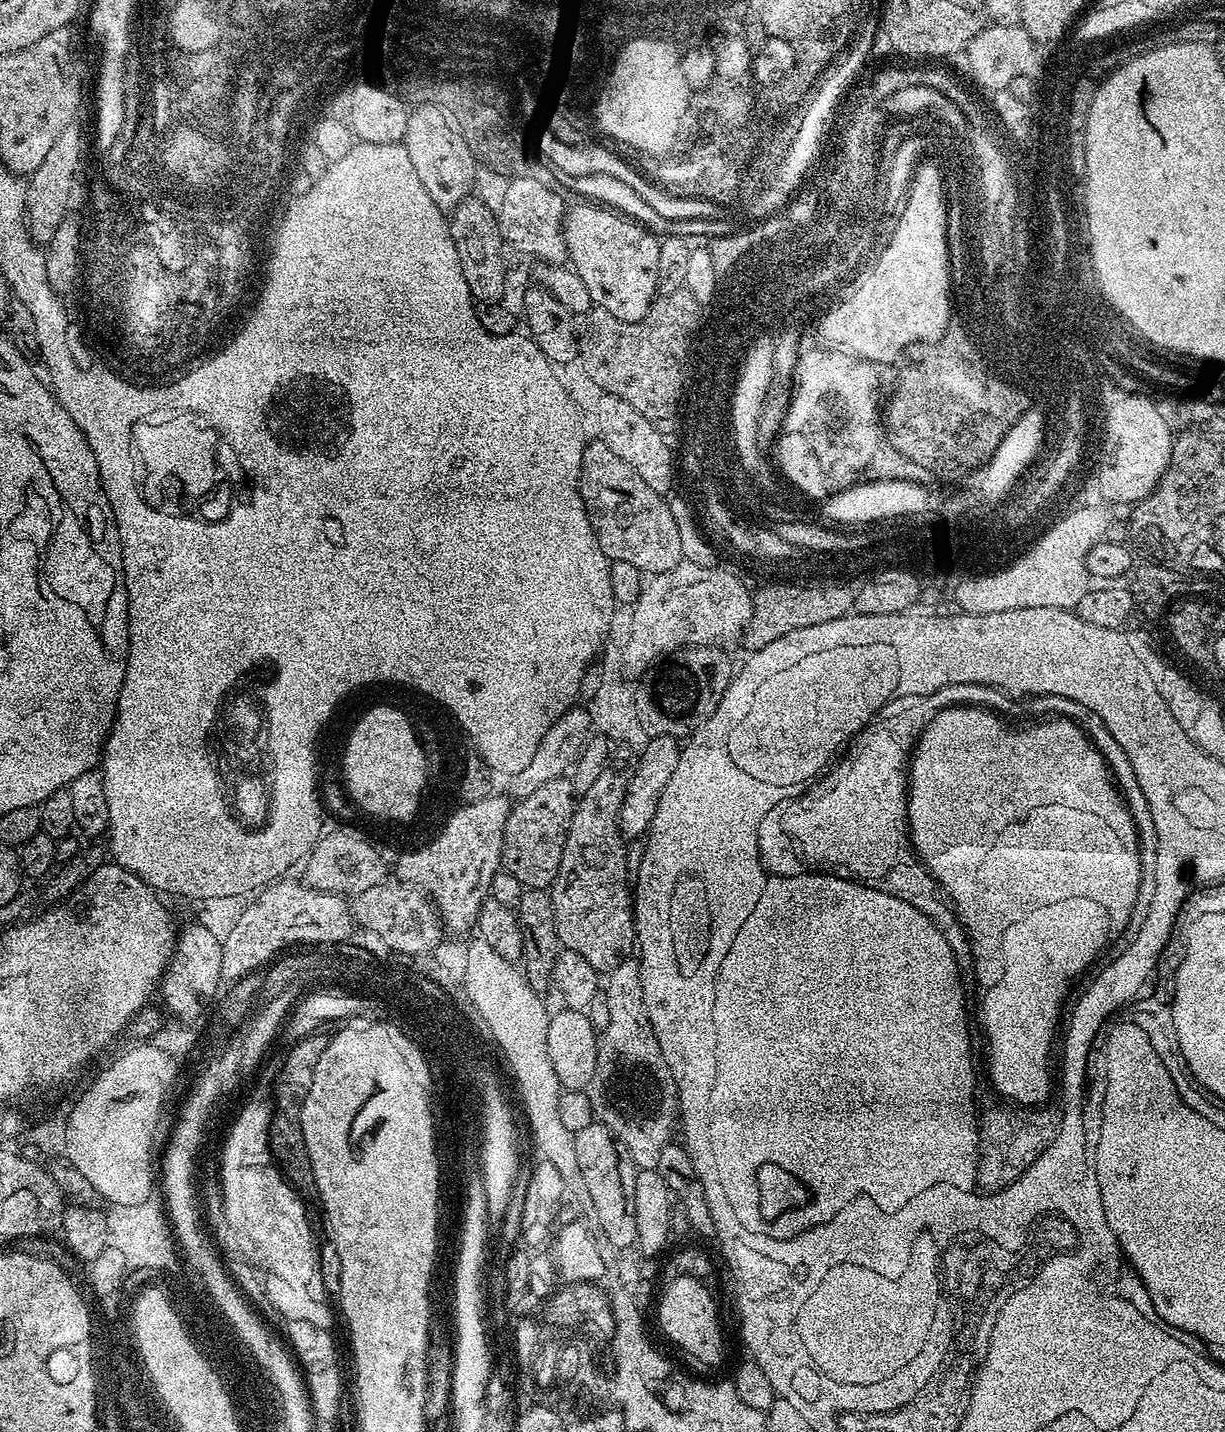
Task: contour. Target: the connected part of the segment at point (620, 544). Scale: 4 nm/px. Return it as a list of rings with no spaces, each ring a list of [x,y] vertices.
[[[599,438],[589,439],[584,445],[580,497],[609,561],[630,562],[642,574],[655,574],[674,570],[684,560],[678,523],[669,501],[638,478],[636,471]]]

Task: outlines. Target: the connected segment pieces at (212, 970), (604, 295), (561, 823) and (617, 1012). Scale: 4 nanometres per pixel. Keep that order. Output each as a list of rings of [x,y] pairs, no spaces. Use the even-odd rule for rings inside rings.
[[[193,922],[179,929],[176,937],[176,949],[168,959],[168,968],[164,979],[158,985],[159,995],[164,995],[164,1002],[173,1012],[177,1021],[182,1018],[198,1018],[205,1015],[208,1003],[217,999],[216,978],[222,961],[221,941],[210,934],[206,926]]]
[[[592,202],[569,207],[564,217],[564,241],[568,246],[571,267],[586,282],[595,307],[622,318],[638,322],[656,299],[659,282],[660,240],[652,233],[612,209]]]
[[[559,776],[534,790],[526,798],[516,800],[508,813],[504,831],[503,871],[514,874],[525,889],[551,889],[562,862],[562,850],[566,846],[566,834],[576,813],[578,797],[572,789],[571,779]]]
[[[639,959],[624,960],[613,972],[607,973],[606,987],[603,991],[610,1002],[610,1022],[606,1030],[598,1036],[598,1066],[594,1070],[594,1078],[587,1094],[595,1119],[606,1125],[620,1139],[620,1144],[626,1146],[637,1169],[656,1169],[658,1158],[662,1158],[662,1146],[669,1144],[673,1139],[672,1131],[677,1131],[678,1128],[678,1097],[670,1066],[666,1066],[666,1058],[662,1058],[662,1046],[658,1046],[658,1038],[646,1014]]]

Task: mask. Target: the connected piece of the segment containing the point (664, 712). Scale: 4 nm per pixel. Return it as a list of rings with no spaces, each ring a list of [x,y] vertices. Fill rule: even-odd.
[[[689,644],[676,648],[667,656],[651,663],[635,681],[638,721],[645,737],[691,737],[714,710],[724,703],[724,695],[734,675],[734,664],[723,648]]]

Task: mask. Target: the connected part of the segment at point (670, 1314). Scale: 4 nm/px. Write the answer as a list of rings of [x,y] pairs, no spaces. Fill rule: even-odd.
[[[680,1277],[667,1281],[660,1296],[660,1328],[685,1352],[704,1364],[716,1364],[724,1356],[724,1332],[720,1329],[720,1312],[716,1309],[716,1300],[703,1279]]]

